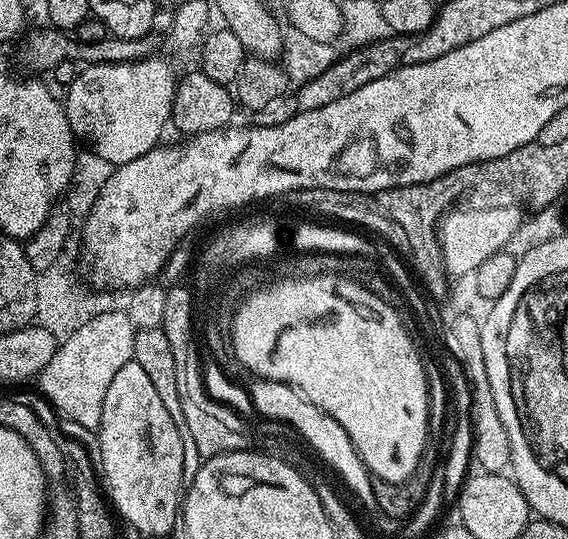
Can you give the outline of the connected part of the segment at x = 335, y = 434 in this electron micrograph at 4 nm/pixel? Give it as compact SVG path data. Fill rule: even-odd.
M256 378L251 382L253 384L249 383L247 385L248 396L258 405L258 410L267 412L272 418L282 419L289 429L293 428L340 475L341 482L362 503L366 504L366 506L374 505L373 477L362 462L360 455L356 453L356 448L350 442L346 430L342 430L342 426L338 426L338 422L334 422L334 418L330 418L330 414L318 410L318 406L310 403L298 389L277 380L261 380Z

